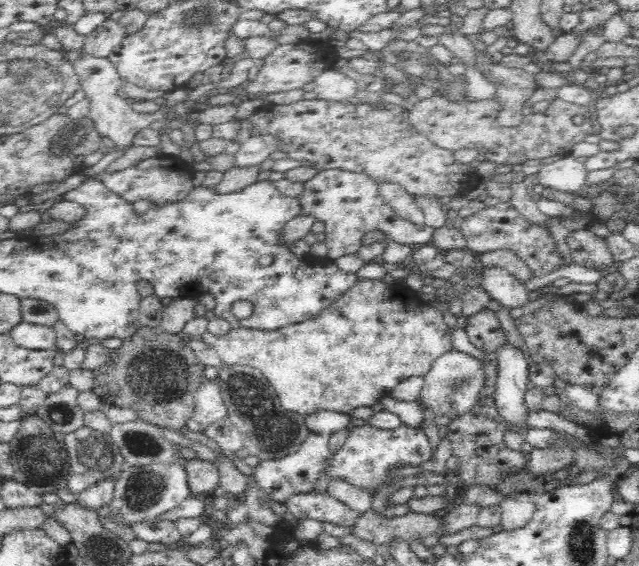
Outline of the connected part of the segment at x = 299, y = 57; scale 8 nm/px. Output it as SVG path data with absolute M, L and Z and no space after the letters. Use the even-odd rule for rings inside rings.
M294 43L294 45L279 45L263 59L261 62L262 69L256 75L254 81L248 81L246 84L249 96L256 94L272 94L284 93L284 91L292 91L292 89L303 89L304 85L314 82L324 71L329 68L326 63L320 59L320 55L316 53L314 47L303 45L302 43Z

